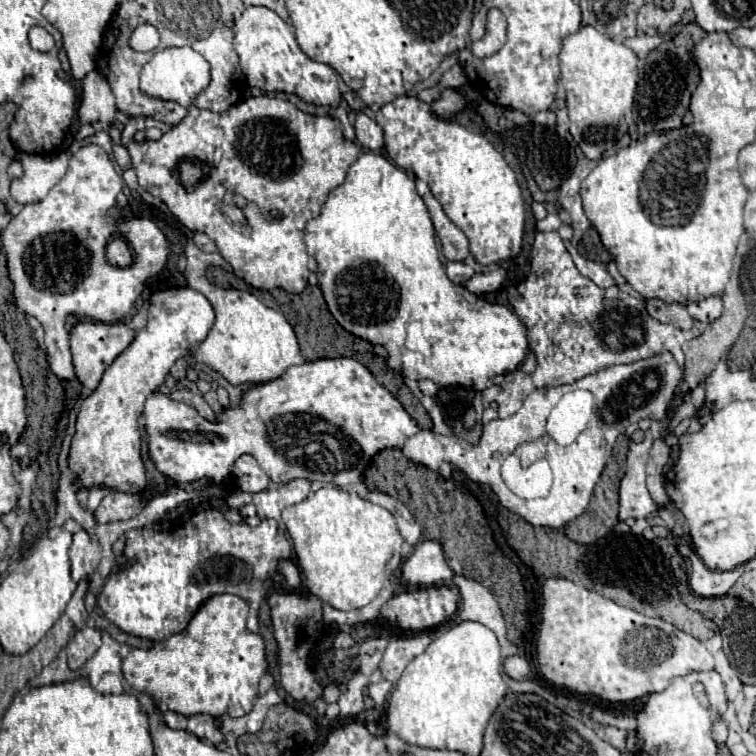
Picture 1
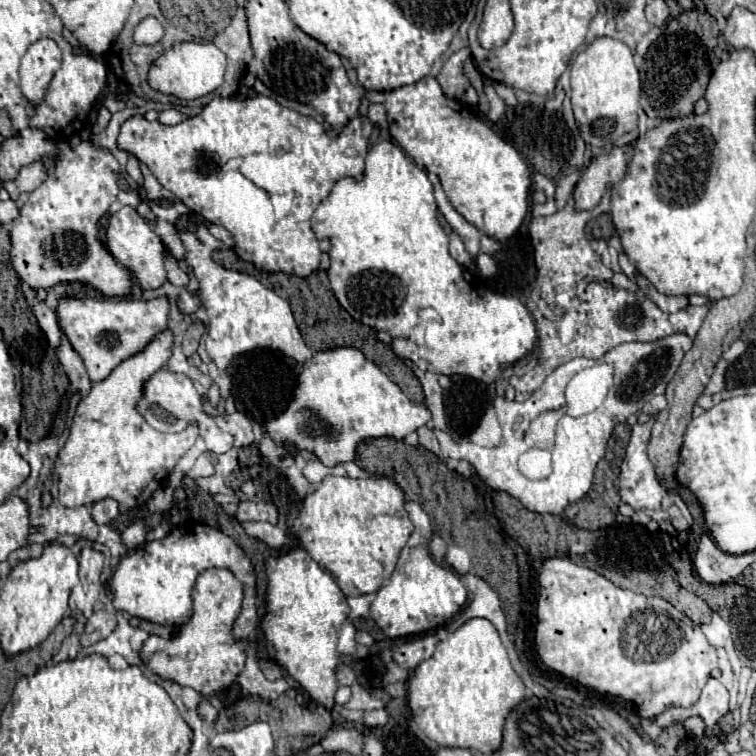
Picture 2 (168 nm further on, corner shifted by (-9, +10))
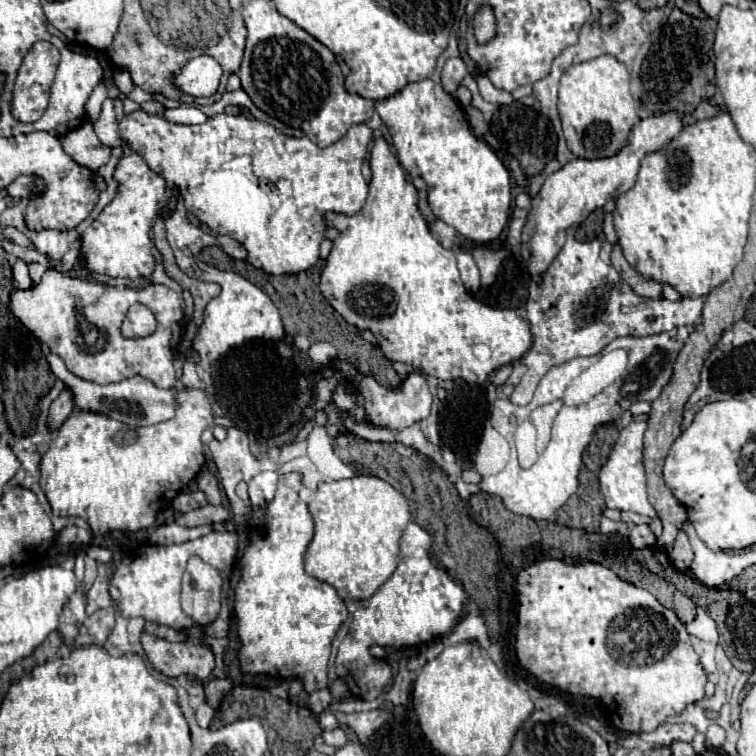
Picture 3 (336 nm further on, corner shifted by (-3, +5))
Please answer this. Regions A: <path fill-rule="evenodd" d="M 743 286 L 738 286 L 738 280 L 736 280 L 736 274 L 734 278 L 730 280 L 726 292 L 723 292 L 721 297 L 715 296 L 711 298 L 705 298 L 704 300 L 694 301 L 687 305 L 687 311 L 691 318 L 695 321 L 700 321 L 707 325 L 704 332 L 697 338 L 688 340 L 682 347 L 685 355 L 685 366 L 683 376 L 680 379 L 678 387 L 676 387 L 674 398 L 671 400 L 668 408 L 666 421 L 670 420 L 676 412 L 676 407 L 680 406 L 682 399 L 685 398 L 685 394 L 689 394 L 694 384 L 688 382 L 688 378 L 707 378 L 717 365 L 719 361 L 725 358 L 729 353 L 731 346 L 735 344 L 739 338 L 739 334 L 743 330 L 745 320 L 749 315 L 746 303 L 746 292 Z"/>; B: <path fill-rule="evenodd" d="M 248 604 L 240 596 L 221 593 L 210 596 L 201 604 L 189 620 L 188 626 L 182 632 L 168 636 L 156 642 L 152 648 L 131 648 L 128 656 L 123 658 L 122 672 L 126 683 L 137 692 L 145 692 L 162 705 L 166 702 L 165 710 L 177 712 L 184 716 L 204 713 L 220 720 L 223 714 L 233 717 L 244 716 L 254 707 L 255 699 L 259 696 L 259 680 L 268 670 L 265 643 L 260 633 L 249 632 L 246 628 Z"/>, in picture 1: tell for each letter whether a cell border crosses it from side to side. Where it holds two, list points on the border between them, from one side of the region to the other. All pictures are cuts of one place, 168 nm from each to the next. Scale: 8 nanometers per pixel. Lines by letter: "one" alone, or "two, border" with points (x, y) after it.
A: two, border (721, 297), (722, 311), (707, 325)
B: one

